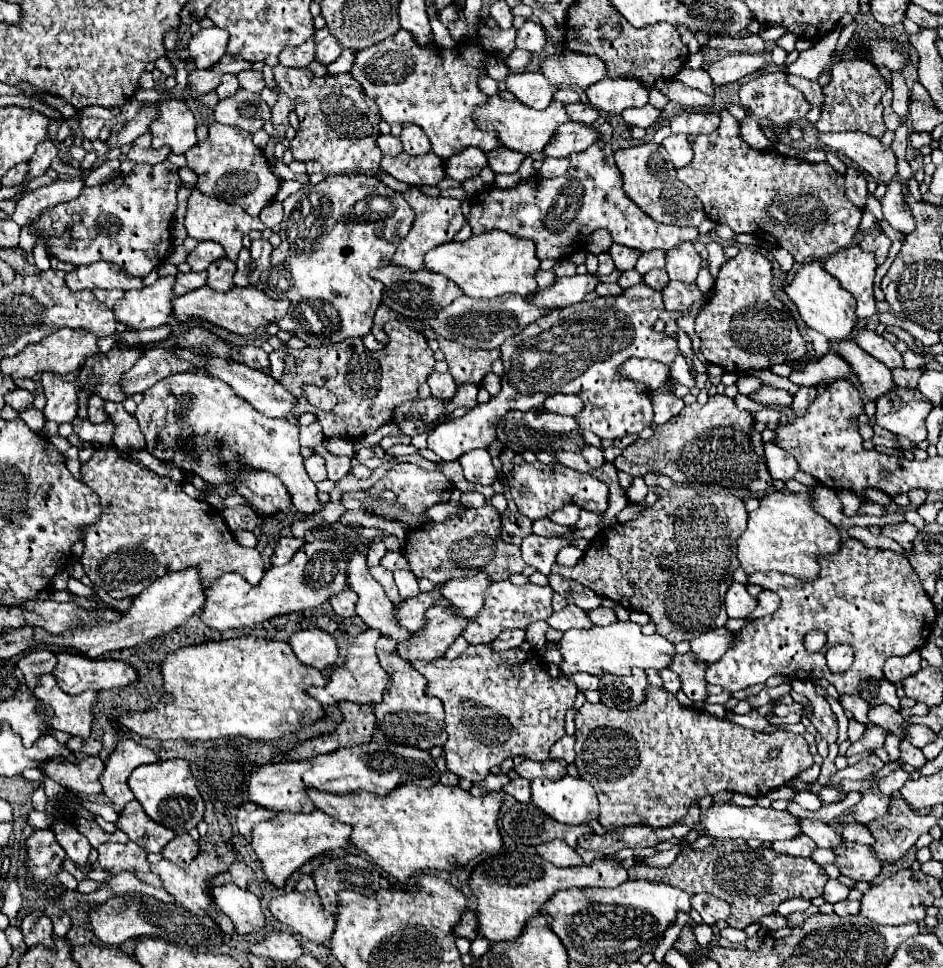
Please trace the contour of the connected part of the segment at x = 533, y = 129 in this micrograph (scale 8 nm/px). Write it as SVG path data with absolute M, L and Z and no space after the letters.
M490 96L488 104L482 104L474 110L472 120L480 130L496 132L502 146L522 152L522 154L532 154L532 152L540 152L544 144L548 144L548 140L552 138L552 132L556 132L560 124L566 124L568 116L562 102L552 102L544 110L532 110L532 108L524 108L524 104L520 104L518 100Z

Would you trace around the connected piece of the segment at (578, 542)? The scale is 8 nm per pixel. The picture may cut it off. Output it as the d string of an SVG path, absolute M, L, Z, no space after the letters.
M530 534L522 540L522 546L520 546L522 548L522 560L528 566L534 566L536 570L540 570L548 576L560 548L570 546L570 544L580 548L580 550L588 548L588 540L584 540L584 538L570 538L570 542L568 542L566 538L544 538L544 536Z

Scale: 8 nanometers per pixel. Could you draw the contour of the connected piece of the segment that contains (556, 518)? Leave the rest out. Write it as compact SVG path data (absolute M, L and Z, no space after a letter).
M566 504L564 508L552 512L548 518L560 526L572 526L578 520L578 514L580 514L580 508L576 508L574 504Z

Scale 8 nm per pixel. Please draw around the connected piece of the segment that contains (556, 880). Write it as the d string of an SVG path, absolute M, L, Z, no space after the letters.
M504 844L502 852L484 858L480 864L472 868L468 886L478 900L476 906L476 932L480 938L490 942L500 940L516 940L520 936L524 924L540 914L540 904L548 900L558 890L564 888L586 888L586 886L610 886L616 888L628 880L628 871L616 860L596 860L592 866L576 866L576 868L556 868L542 860L532 846L528 848L508 848Z

